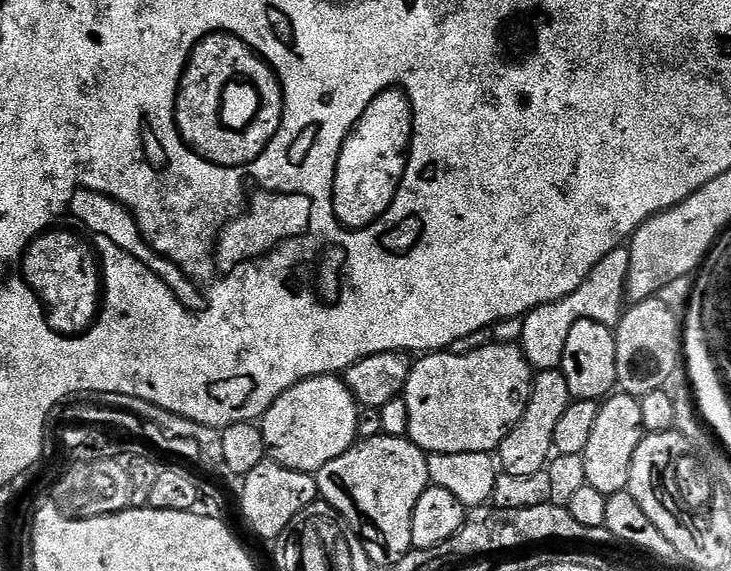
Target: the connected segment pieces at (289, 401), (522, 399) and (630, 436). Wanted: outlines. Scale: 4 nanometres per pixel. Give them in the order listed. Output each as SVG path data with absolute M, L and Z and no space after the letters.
M339 375L315 376L298 382L269 406L262 417L264 447L277 464L314 474L357 443L361 409Z
M515 343L484 344L473 352L445 350L424 354L413 363L410 378L406 382L402 399L410 414L407 439L415 442L425 453L442 454L478 454L495 453L506 434L526 414L526 406L532 397L534 369L524 358L524 354Z
M622 391L609 395L600 404L598 422L594 422L590 442L586 442L586 450L582 454L586 466L586 484L594 486L594 490L607 497L625 491L630 482L631 463L634 462L635 451L645 435L639 399Z

